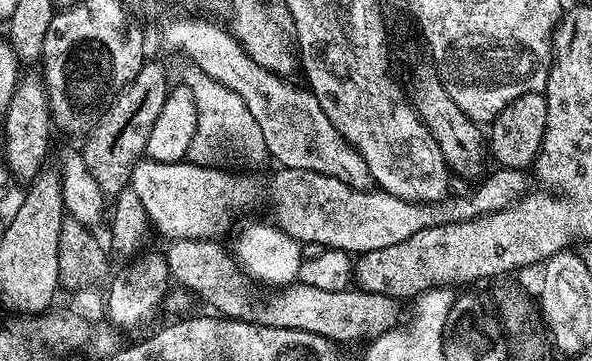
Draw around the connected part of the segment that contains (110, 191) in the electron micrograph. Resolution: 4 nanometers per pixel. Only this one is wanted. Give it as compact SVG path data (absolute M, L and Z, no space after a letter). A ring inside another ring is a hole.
M153 62L145 63L139 70L139 74L135 74L133 81L118 94L113 105L105 111L103 118L84 141L84 144L86 143L85 148L83 147L85 165L105 198L114 198L124 187L131 184L133 167L145 156L145 147L151 135L151 128L155 125L160 110L163 109L165 97L170 89L171 84L165 81L164 70L159 65L153 64Z

